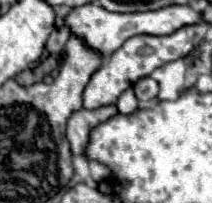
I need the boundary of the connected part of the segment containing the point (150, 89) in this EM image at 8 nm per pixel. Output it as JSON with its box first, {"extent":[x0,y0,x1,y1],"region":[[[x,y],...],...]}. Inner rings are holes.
{"extent":[134,77,158,101],"region":[[[142,77],[140,81],[134,83],[134,91],[138,101],[148,101],[158,95],[158,83],[152,77]]]}

